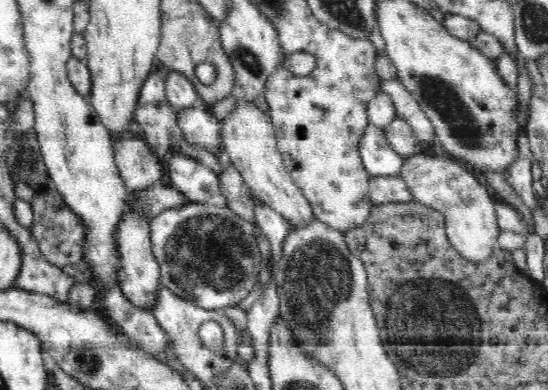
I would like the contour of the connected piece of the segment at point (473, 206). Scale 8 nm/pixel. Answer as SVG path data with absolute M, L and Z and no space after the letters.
M421 153L405 159L400 177L409 189L413 201L443 214L445 233L461 256L468 258L470 262L483 262L493 253L500 233L495 203L469 166L435 154Z

